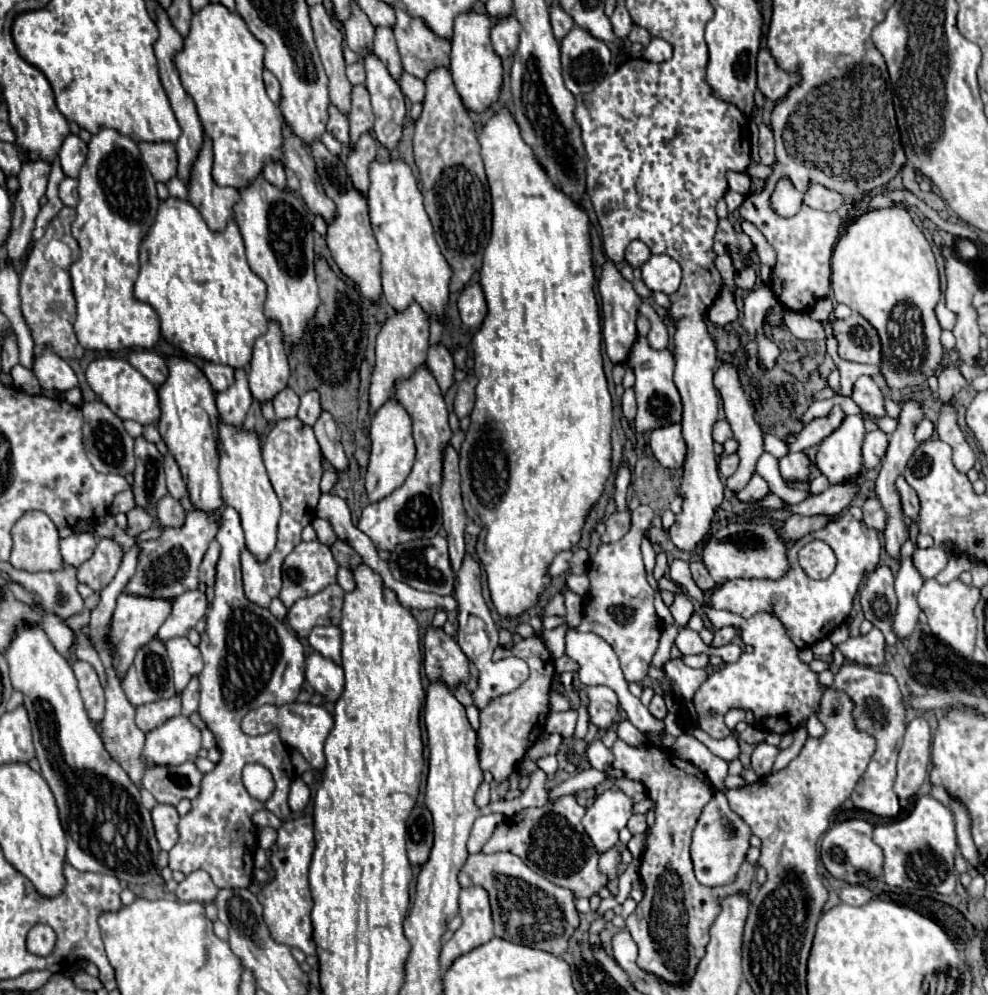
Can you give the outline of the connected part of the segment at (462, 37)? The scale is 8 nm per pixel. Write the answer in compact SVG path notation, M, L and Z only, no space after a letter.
M458 15L454 23L454 37L452 37L452 53L450 53L450 73L456 83L456 91L462 97L462 103L468 111L482 113L486 111L498 97L502 89L502 61L494 53L490 43L490 27L492 21L486 15Z

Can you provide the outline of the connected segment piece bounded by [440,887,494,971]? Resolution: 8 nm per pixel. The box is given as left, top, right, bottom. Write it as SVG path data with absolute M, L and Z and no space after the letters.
M468 887L460 891L460 917L462 927L442 947L442 971L448 971L458 957L488 943L494 937L488 893L482 887Z

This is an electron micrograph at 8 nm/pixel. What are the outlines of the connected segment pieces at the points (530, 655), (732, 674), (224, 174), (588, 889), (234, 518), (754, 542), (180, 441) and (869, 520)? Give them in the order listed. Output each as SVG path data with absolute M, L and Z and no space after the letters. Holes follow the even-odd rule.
M534 635L530 639L522 639L512 649L496 649L492 661L500 661L510 655L520 657L528 663L530 667L528 681L520 685L512 695L502 695L500 699L494 699L480 713L480 737L482 737L480 767L484 771L490 771L496 781L504 781L516 769L516 763L524 757L526 749L530 749L540 739L540 735L544 735L544 723L550 713L548 695L550 695L550 683L554 677L554 663L542 639Z
M706 607L706 615L714 625L734 623L740 627L740 637L746 643L752 643L754 653L744 653L738 663L726 663L722 669L714 671L696 691L694 707L698 713L698 727L714 739L724 739L732 731L724 723L724 715L730 709L752 711L758 725L764 725L770 733L786 735L792 733L800 723L808 721L810 715L816 715L820 709L820 699L826 691L818 683L818 673L810 665L802 663L798 657L798 647L790 641L786 627L774 613L756 613L748 619L736 617L728 611L718 611Z
M206 5L200 13L192 17L190 33L184 39L184 49L176 55L176 69L180 73L180 81L184 91L194 99L198 117L202 121L204 133L212 139L214 147L214 169L212 177L222 187L244 189L256 181L262 173L264 163L270 159L280 163L282 159L282 119L276 111L276 105L270 101L262 81L264 69L264 45L248 31L246 23L240 15L230 13L224 5Z
M574 795L560 797L554 805L546 803L542 809L524 809L514 817L504 819L492 839L484 845L484 853L508 851L518 855L532 871L546 877L548 881L568 887L576 893L576 897L590 897L598 893L608 877L598 869L598 851L588 835L584 835L584 827L580 825L586 809L576 803ZM544 809L544 811L542 811ZM552 809L552 811L546 811Z
M226 507L222 513L216 541L222 545L222 551L216 569L216 597L208 611L208 627L200 641L204 669L200 673L198 713L206 727L214 733L222 757L214 771L202 777L200 795L192 799L192 809L178 821L180 837L170 849L170 869L178 869L184 875L202 869L212 877L216 887L236 889L254 883L252 855L258 841L256 825L248 823L248 819L260 809L268 809L276 817L288 819L292 815L288 807L288 791L294 779L294 767L290 763L286 745L278 737L278 729L266 735L250 737L240 731L240 721L254 707L280 707L294 703L304 685L306 657L298 637L268 609L248 603L244 595L240 575L244 531L240 527L240 517L232 507ZM246 763L260 763L268 767L274 777L274 793L264 803L250 797L242 783L242 769Z
M730 523L720 527L710 535L702 559L718 585L730 579L780 579L788 571L786 545L778 537L778 529L768 523Z
M172 357L168 359L170 375L158 389L162 417L158 421L160 435L168 445L170 455L176 459L182 479L188 489L190 503L194 509L214 513L224 507L218 481L218 409L214 403L214 391L206 375L190 361Z
M874 497L874 499L866 499L864 507L864 523L876 531L884 531L884 509L880 507L880 501Z

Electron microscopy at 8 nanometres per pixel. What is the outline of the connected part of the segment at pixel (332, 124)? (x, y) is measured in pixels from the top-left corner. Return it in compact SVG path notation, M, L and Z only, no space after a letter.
M334 105L330 107L330 121L328 121L328 133L334 135L342 145L348 143L348 117L340 113Z

